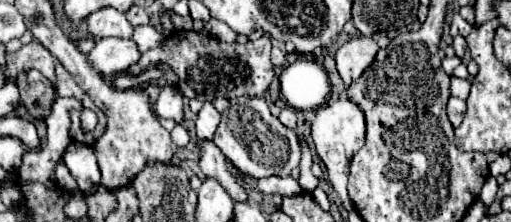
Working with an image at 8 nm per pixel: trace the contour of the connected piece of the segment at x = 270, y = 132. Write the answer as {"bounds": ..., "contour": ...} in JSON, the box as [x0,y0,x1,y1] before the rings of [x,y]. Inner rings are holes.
{"bounds":[214,97,300,179],"contour":[[[240,97],[222,111],[222,121],[214,133],[214,145],[226,155],[228,161],[240,171],[254,179],[266,175],[288,177],[290,171],[300,163],[300,143],[296,131],[276,119],[262,97]]]}

